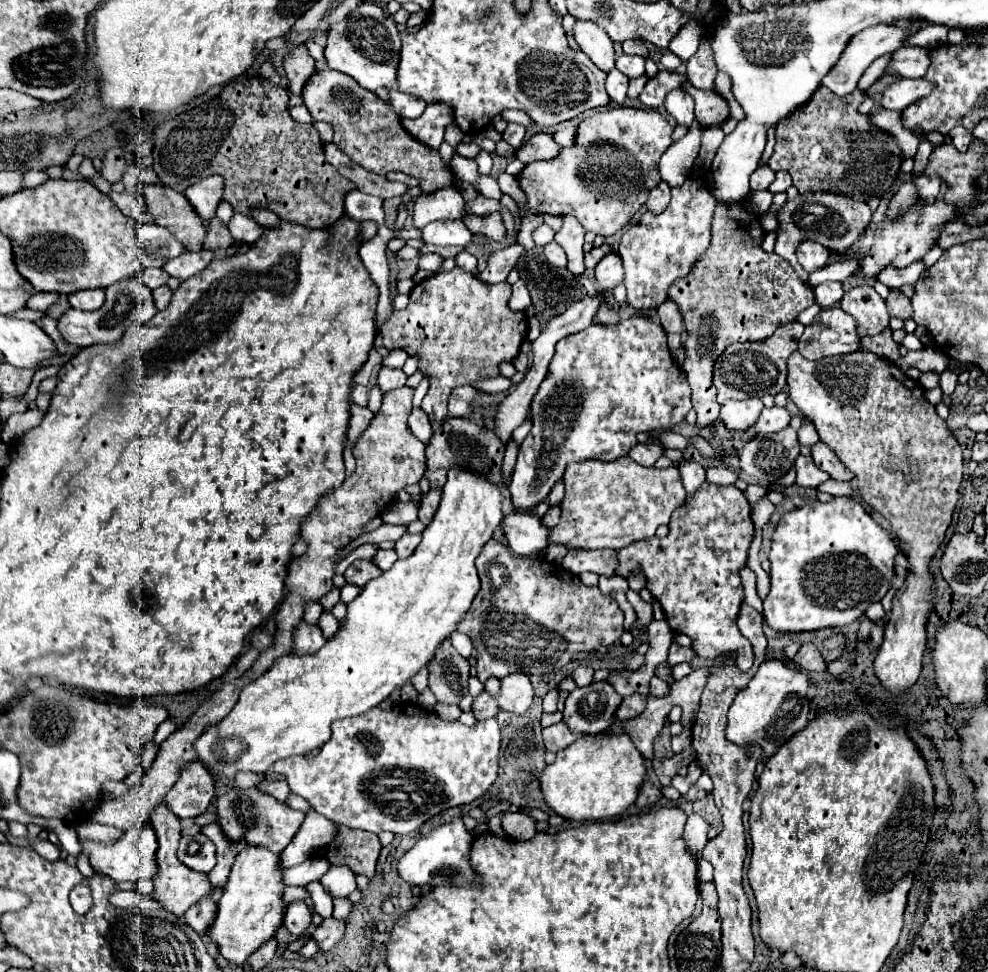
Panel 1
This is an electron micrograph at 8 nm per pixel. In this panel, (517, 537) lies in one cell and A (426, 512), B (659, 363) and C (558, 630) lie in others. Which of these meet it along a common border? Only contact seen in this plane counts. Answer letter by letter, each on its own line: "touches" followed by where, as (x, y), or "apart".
A: apart
B: touches (524, 511)
C: touches (516, 553)

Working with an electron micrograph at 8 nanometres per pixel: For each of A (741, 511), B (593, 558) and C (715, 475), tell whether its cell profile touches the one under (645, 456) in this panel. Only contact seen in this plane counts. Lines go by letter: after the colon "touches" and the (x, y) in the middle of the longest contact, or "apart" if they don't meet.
A: apart
B: apart
C: apart

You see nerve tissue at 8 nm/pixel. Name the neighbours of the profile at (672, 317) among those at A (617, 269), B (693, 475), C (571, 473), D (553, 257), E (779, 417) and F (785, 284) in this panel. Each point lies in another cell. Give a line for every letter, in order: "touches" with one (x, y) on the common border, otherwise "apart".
A: apart
B: apart
C: apart
D: apart
E: apart
F: touches (681, 314)

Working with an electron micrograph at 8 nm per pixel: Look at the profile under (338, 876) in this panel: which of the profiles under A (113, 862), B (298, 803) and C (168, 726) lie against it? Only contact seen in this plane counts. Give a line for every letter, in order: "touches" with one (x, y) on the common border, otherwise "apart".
A: apart
B: apart
C: apart

